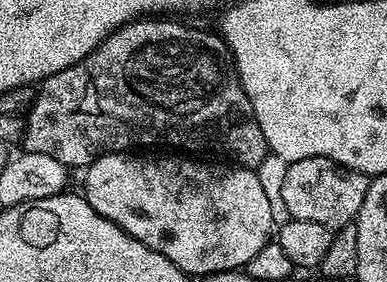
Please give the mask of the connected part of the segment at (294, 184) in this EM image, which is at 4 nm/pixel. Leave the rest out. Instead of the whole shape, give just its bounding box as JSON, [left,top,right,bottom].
[283,157,370,231]

